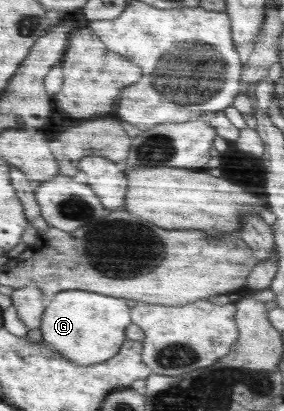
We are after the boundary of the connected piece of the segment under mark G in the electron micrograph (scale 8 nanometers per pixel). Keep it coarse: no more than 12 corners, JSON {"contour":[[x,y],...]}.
{"contour":[[63,290],[39,327],[61,357],[88,366],[118,354],[125,298]]}

